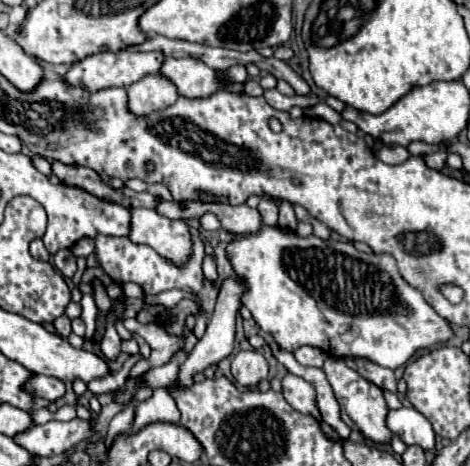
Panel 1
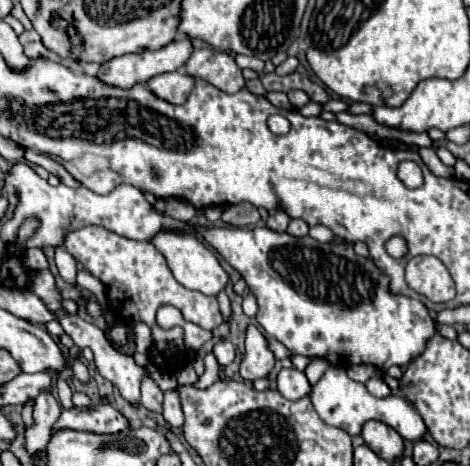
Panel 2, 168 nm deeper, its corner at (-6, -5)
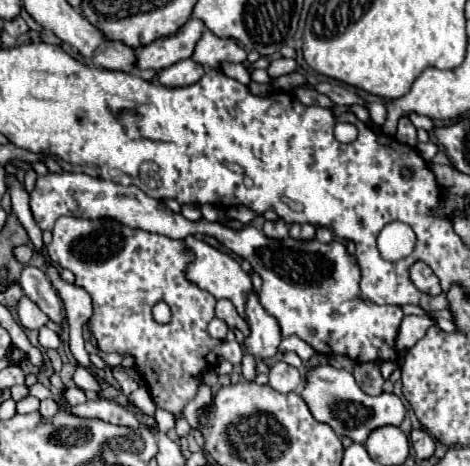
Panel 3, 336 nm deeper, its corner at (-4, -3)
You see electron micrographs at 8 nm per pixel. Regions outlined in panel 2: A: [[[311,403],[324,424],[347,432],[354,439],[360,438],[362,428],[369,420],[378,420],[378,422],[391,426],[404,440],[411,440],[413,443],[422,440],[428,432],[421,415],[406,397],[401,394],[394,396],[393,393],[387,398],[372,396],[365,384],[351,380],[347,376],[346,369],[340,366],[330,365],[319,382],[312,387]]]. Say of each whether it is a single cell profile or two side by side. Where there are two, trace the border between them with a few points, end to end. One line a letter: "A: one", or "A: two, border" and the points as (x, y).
A: one

